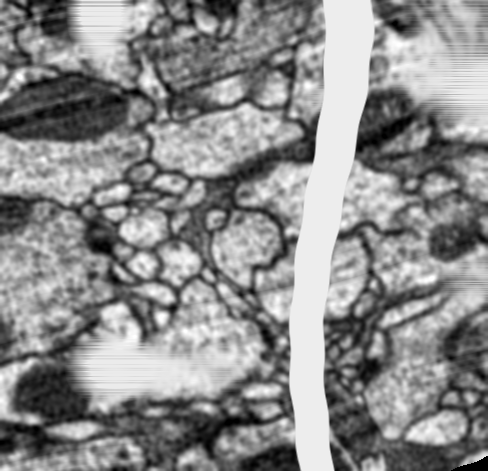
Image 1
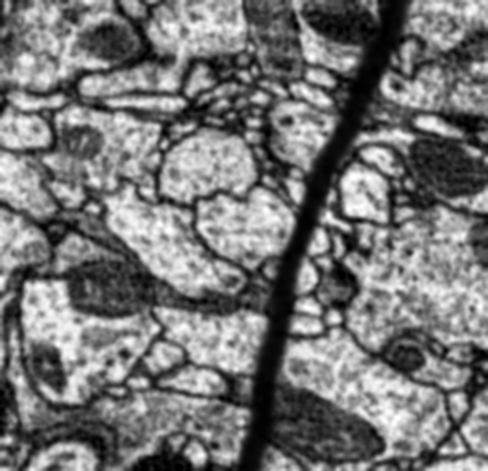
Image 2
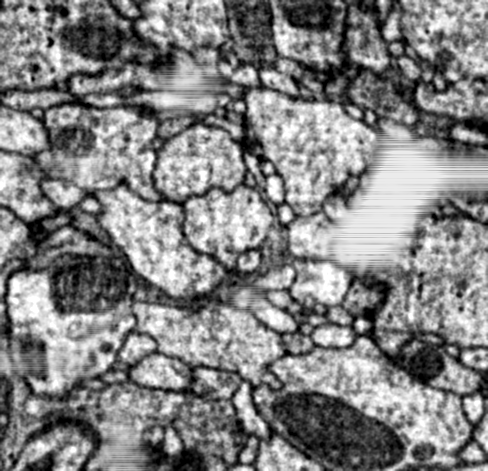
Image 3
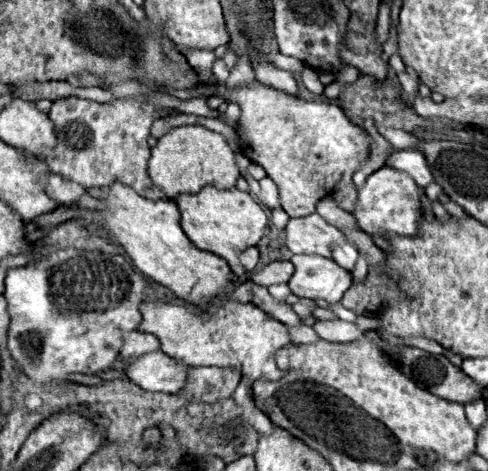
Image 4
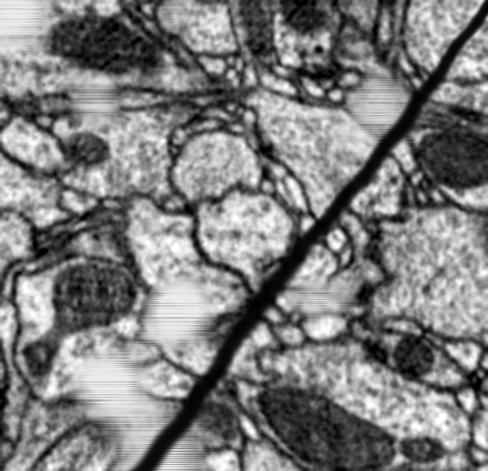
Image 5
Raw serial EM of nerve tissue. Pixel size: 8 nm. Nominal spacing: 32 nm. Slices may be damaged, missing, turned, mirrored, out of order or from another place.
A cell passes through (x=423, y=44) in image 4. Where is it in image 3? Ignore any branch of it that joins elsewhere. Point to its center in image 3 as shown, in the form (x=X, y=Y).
(x=468, y=6)

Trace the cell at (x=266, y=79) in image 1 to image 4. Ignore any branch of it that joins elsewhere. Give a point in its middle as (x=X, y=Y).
(x=136, y=344)

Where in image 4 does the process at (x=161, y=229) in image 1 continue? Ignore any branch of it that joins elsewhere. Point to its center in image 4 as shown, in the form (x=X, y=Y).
(x=317, y=278)

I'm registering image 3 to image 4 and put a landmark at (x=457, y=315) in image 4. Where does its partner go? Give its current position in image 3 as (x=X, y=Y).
(x=454, y=304)

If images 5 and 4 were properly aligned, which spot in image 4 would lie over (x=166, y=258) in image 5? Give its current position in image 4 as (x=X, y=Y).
(x=159, y=245)

